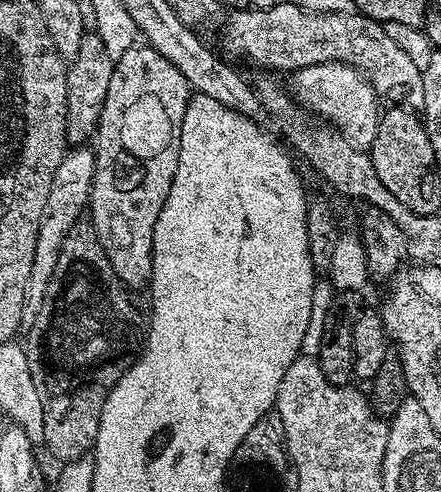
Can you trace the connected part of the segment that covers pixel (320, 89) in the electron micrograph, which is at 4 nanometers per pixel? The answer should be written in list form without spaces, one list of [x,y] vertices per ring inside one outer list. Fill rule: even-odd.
[[[348,63],[310,65],[291,72],[290,79],[291,94],[301,108],[338,128],[346,137],[346,141],[350,141],[350,145],[357,147],[358,144],[365,143],[371,148],[374,133],[378,133],[382,103],[376,90],[360,74],[358,68],[351,67]]]

